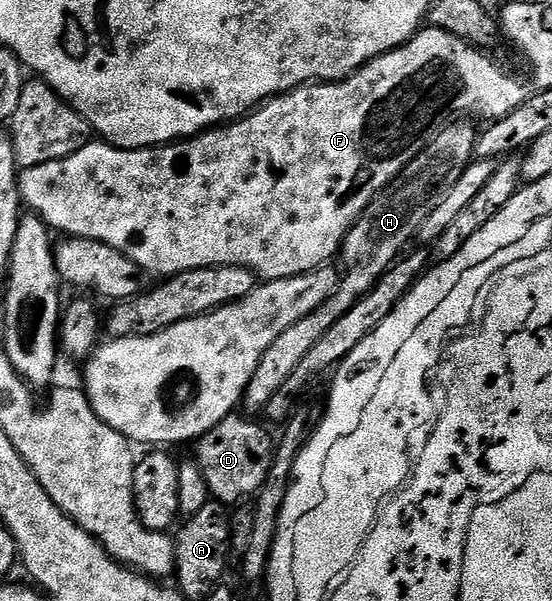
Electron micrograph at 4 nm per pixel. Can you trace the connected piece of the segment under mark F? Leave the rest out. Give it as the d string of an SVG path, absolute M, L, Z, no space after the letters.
M424 28L415 34L409 42L403 42L393 50L387 50L382 56L372 58L360 67L351 78L342 82L313 82L288 90L261 102L251 114L236 119L222 126L213 126L193 138L185 138L178 142L169 142L162 146L147 146L141 150L124 150L113 146L111 142L93 140L83 146L74 156L66 156L62 160L50 160L50 164L38 164L21 169L18 174L20 197L23 205L31 213L45 222L53 231L65 230L65 235L74 238L89 238L95 242L106 244L122 256L134 260L149 276L171 276L190 272L194 268L210 268L211 266L241 266L252 270L257 279L273 282L283 278L293 278L299 274L311 274L321 266L331 263L332 257L341 253L344 237L363 214L376 195L387 190L392 181L418 156L432 141L441 124L455 119L457 116L472 116L477 110L486 120L505 118L518 104L529 97L529 91L516 78L511 78L494 59L491 53L479 46L473 46L466 39L452 35L450 31L437 28Z

